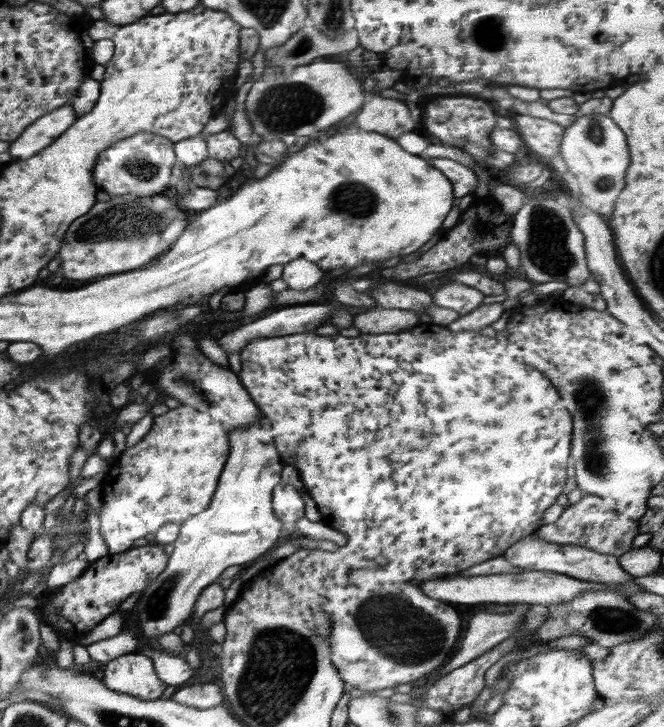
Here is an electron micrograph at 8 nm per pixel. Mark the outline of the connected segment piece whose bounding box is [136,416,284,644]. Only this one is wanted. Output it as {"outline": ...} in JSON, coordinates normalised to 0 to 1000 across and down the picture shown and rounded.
{"outline":[[[401,572],[389,575],[389,580],[372,587],[358,587],[345,593],[345,626],[340,641],[334,645],[331,660],[322,682],[310,702],[294,707],[273,718],[268,740],[261,746],[262,758],[256,762],[250,781],[244,790],[220,806],[205,831],[205,847],[211,858],[211,869],[224,880],[238,879],[242,872],[259,869],[265,862],[276,861],[289,845],[292,832],[304,812],[334,790],[345,779],[364,777],[384,772],[389,765],[404,759],[426,726],[413,707],[410,684],[413,671],[423,662],[423,646],[428,644],[416,616],[408,582]]]}

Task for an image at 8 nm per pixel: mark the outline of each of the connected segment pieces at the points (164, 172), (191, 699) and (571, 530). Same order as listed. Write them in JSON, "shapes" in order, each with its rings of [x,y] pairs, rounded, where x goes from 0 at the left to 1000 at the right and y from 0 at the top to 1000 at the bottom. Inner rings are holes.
{"shapes":[[[[217,179],[187,190],[149,212],[142,231],[142,250],[148,261],[163,264],[166,270],[202,267],[221,271],[252,265],[259,228],[265,223],[262,197]]],[[[282,939],[267,946],[258,957],[268,968],[291,971],[300,975],[319,974],[340,966],[336,948],[322,939]]],[[[880,680],[864,693],[851,692],[851,700],[843,713],[833,719],[813,724],[806,733],[810,740],[836,750],[878,751],[904,762],[932,766],[953,754],[952,746],[962,735],[964,722],[965,718],[937,713],[931,697],[922,696],[920,691],[910,691],[899,680]]]]}

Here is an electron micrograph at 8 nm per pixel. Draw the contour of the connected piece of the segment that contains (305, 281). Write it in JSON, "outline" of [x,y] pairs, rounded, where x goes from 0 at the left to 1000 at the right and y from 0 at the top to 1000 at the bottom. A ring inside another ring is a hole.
{"outline":[[[447,355],[440,360],[426,363],[425,385],[434,391],[434,396],[458,399],[473,393],[485,385],[491,377],[474,360],[459,355]]]}

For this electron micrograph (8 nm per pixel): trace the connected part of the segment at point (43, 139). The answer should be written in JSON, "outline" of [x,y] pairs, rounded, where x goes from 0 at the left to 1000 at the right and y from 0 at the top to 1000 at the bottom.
{"outline":[[[107,142],[93,144],[92,149],[80,151],[60,165],[51,166],[42,177],[33,182],[26,194],[15,197],[11,206],[18,221],[41,219],[57,212],[66,204],[80,198],[86,190],[108,173],[116,164]]]}

